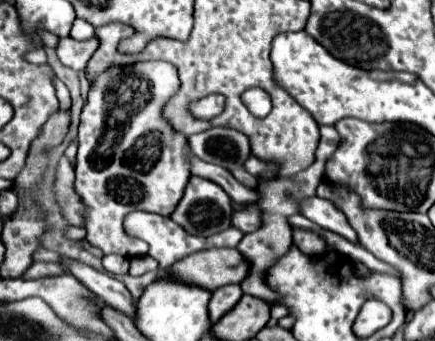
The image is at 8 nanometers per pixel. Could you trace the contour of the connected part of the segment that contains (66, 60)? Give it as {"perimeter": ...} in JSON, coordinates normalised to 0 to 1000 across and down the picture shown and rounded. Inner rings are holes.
{"perimeter":[[[214,109],[195,126],[172,126],[163,120],[168,138],[140,138],[131,144],[131,167],[136,179],[159,196],[159,202],[172,202],[172,208],[195,208],[200,202],[200,179],[209,173],[209,161],[218,155],[223,144],[223,126],[214,126]]]}

